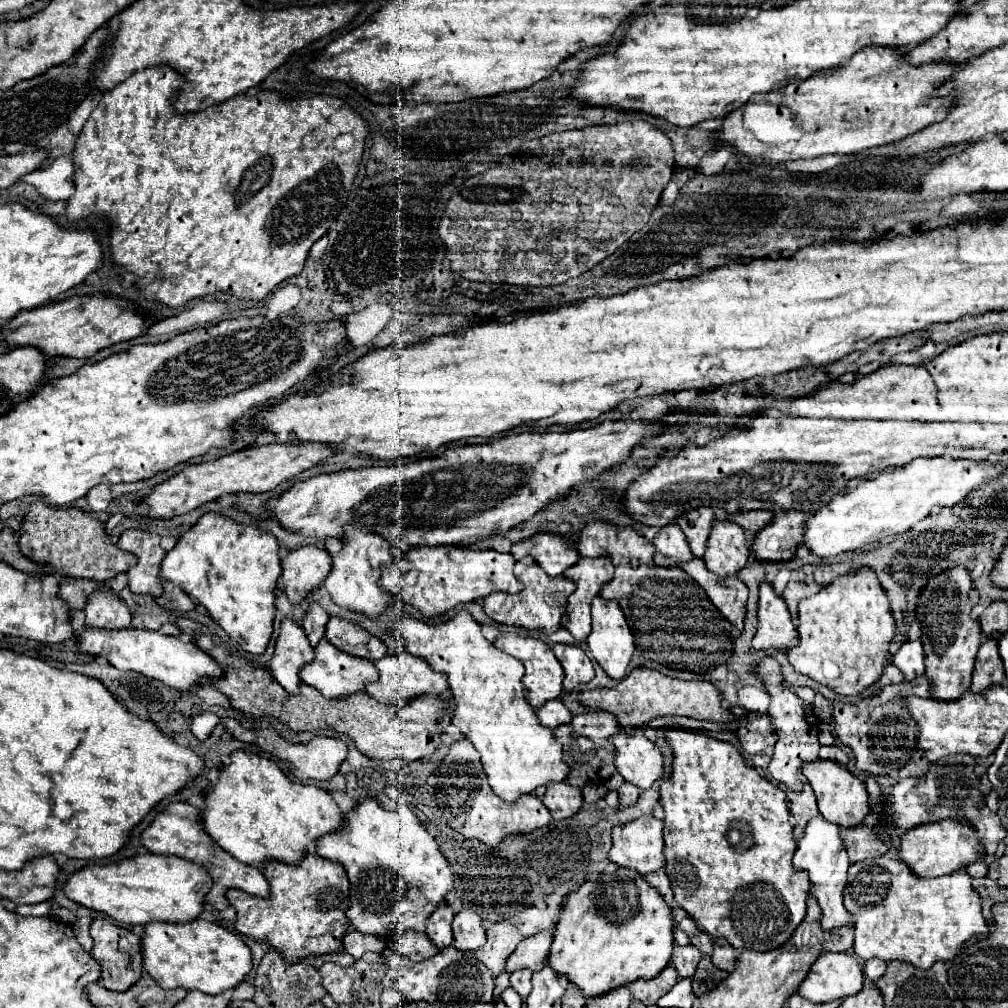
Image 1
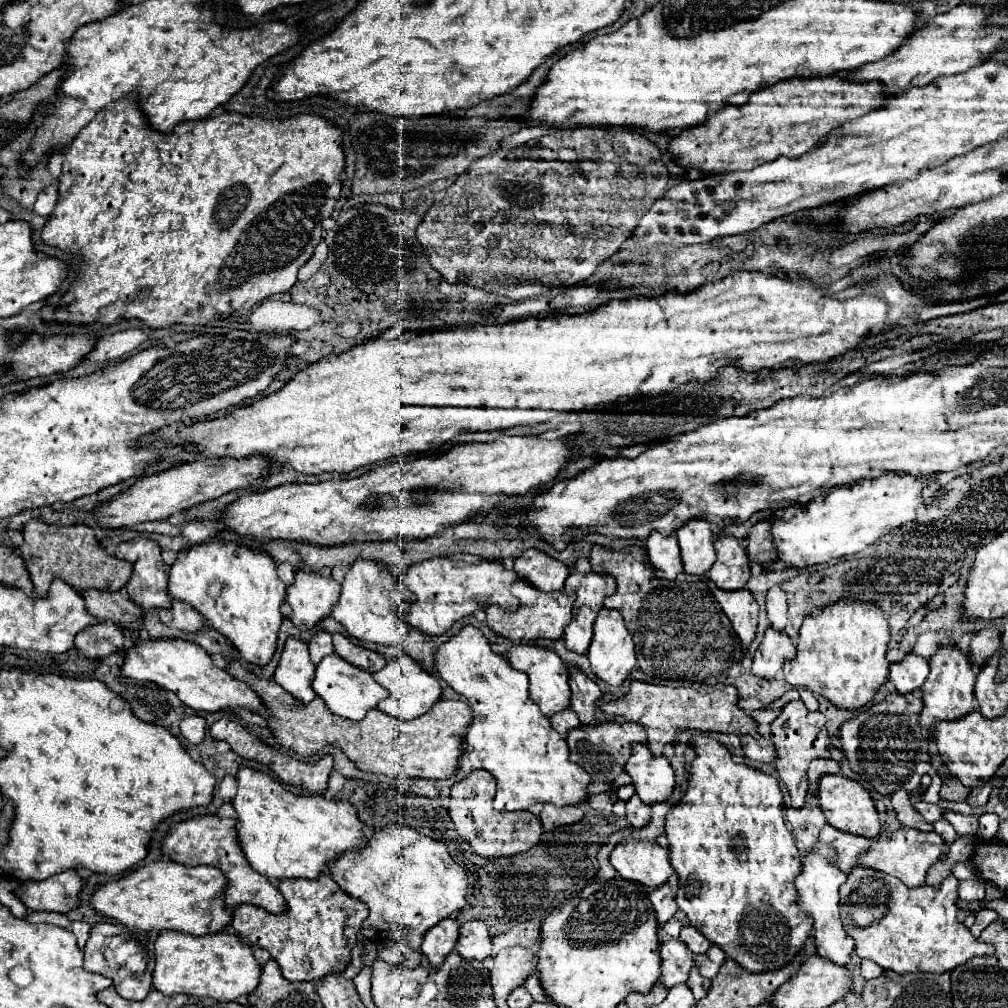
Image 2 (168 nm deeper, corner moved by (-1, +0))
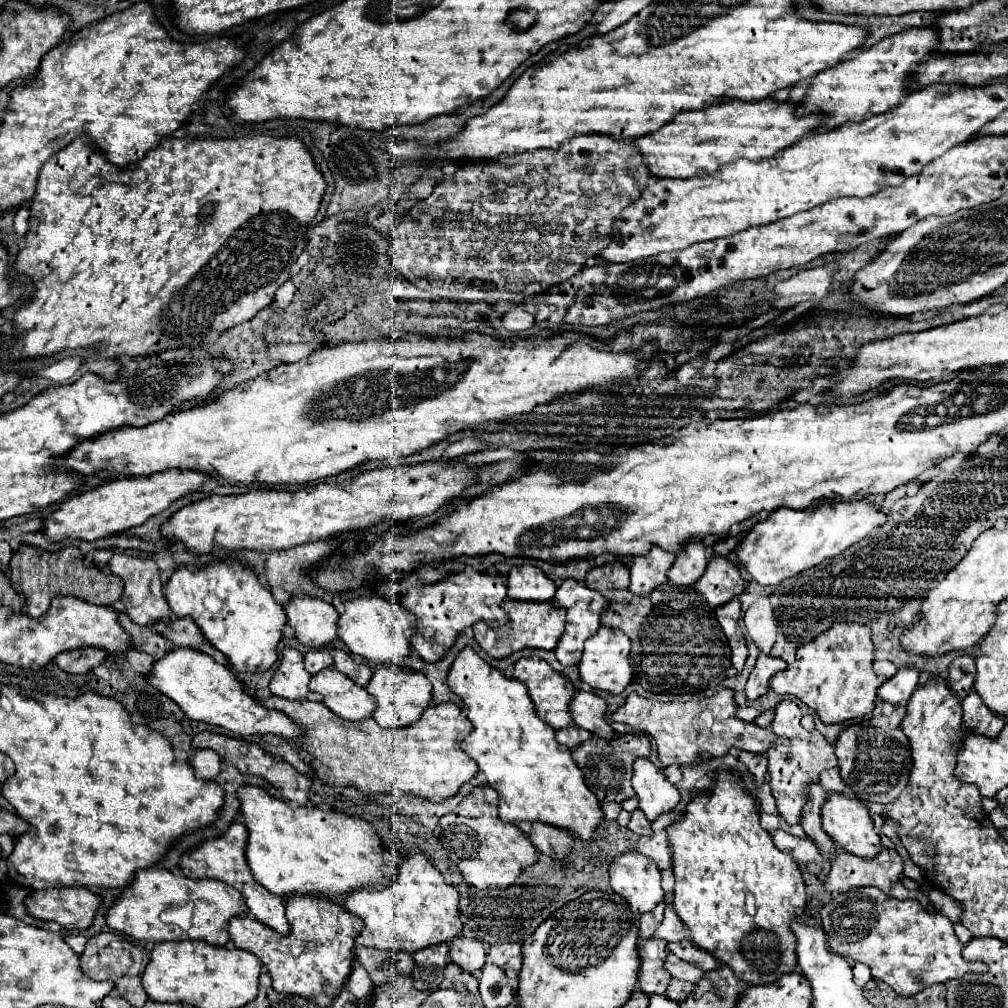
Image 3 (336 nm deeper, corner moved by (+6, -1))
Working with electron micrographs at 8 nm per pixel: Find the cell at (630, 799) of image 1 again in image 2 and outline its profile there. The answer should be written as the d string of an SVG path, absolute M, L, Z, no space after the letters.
M637 794L627 802L627 820L633 828L643 828L651 820L651 808L645 806L641 798L637 798Z

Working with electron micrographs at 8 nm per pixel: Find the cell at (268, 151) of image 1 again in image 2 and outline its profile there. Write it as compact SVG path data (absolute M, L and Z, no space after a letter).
M137 96L133 98L121 98L113 104L109 104L107 108L103 108L101 112L97 112L97 116L81 128L81 132L77 134L77 138L71 142L71 148L67 148L65 152L65 162L63 162L63 172L59 176L59 184L57 184L57 192L59 192L59 198L57 198L57 204L55 204L55 210L51 212L47 224L43 226L43 232L41 232L41 240L43 244L47 246L55 246L63 252L71 252L75 256L79 256L79 274L75 276L73 284L71 284L71 290L67 290L57 306L57 312L53 316L53 322L59 322L59 324L73 324L73 326L89 326L89 324L101 324L101 326L113 326L117 324L117 320L143 320L149 328L171 328L175 324L187 324L187 326L205 326L209 324L211 320L215 318L227 318L227 316L243 316L247 312L253 310L253 306L257 306L259 302L263 300L269 300L273 298L275 294L283 294L283 292L289 292L291 286L297 282L297 270L313 256L315 252L315 246L319 244L319 240L323 238L323 228L321 228L321 222L325 218L329 218L335 210L335 202L339 200L339 192L341 192L341 180L339 180L339 174L343 170L343 152L341 152L341 130L331 126L329 122L325 122L323 118L315 116L315 114L301 114L301 116L293 116L293 118L287 118L283 122L273 122L273 120L263 120L263 118L247 118L247 116L241 116L241 114L231 114L231 112L221 112L219 116L215 118L209 118L209 120L203 120L201 126L197 126L195 130L195 124L193 122L181 122L175 126L175 130L171 134L161 134L157 130L153 130L145 116L141 114L139 110L139 104L137 104Z

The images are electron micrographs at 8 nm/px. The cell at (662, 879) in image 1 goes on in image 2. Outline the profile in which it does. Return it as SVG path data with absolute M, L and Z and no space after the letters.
M669 884L655 888L651 894L651 904L655 910L655 918L659 922L659 926L663 926L675 912L677 912L677 904L675 904L675 892L671 890Z

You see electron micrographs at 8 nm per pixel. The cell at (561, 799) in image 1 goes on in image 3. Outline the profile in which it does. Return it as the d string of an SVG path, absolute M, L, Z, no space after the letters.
M536 821L536 823L532 823L530 841L542 853L556 857L556 859L562 859L570 853L572 845L574 845L574 835L562 827L552 827L550 823Z

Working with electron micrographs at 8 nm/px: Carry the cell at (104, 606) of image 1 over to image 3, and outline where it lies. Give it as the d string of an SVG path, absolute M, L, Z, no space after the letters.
M80 647L60 653L54 661L66 673L88 673L92 667L106 659L106 651L100 647Z

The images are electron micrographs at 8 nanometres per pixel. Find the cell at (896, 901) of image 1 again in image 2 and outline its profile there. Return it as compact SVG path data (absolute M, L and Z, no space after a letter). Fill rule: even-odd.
M855 866L847 882L839 888L841 922L845 926L845 932L855 940L855 952L861 958L877 962L883 970L893 970L895 974L943 974L965 964L969 958L993 954L991 944L979 942L969 932L969 928L957 920L957 912L961 912L955 904L957 882L959 880L953 874L949 874L939 890L931 886L907 888L889 874ZM867 912L881 916L869 926L857 926L851 914Z

